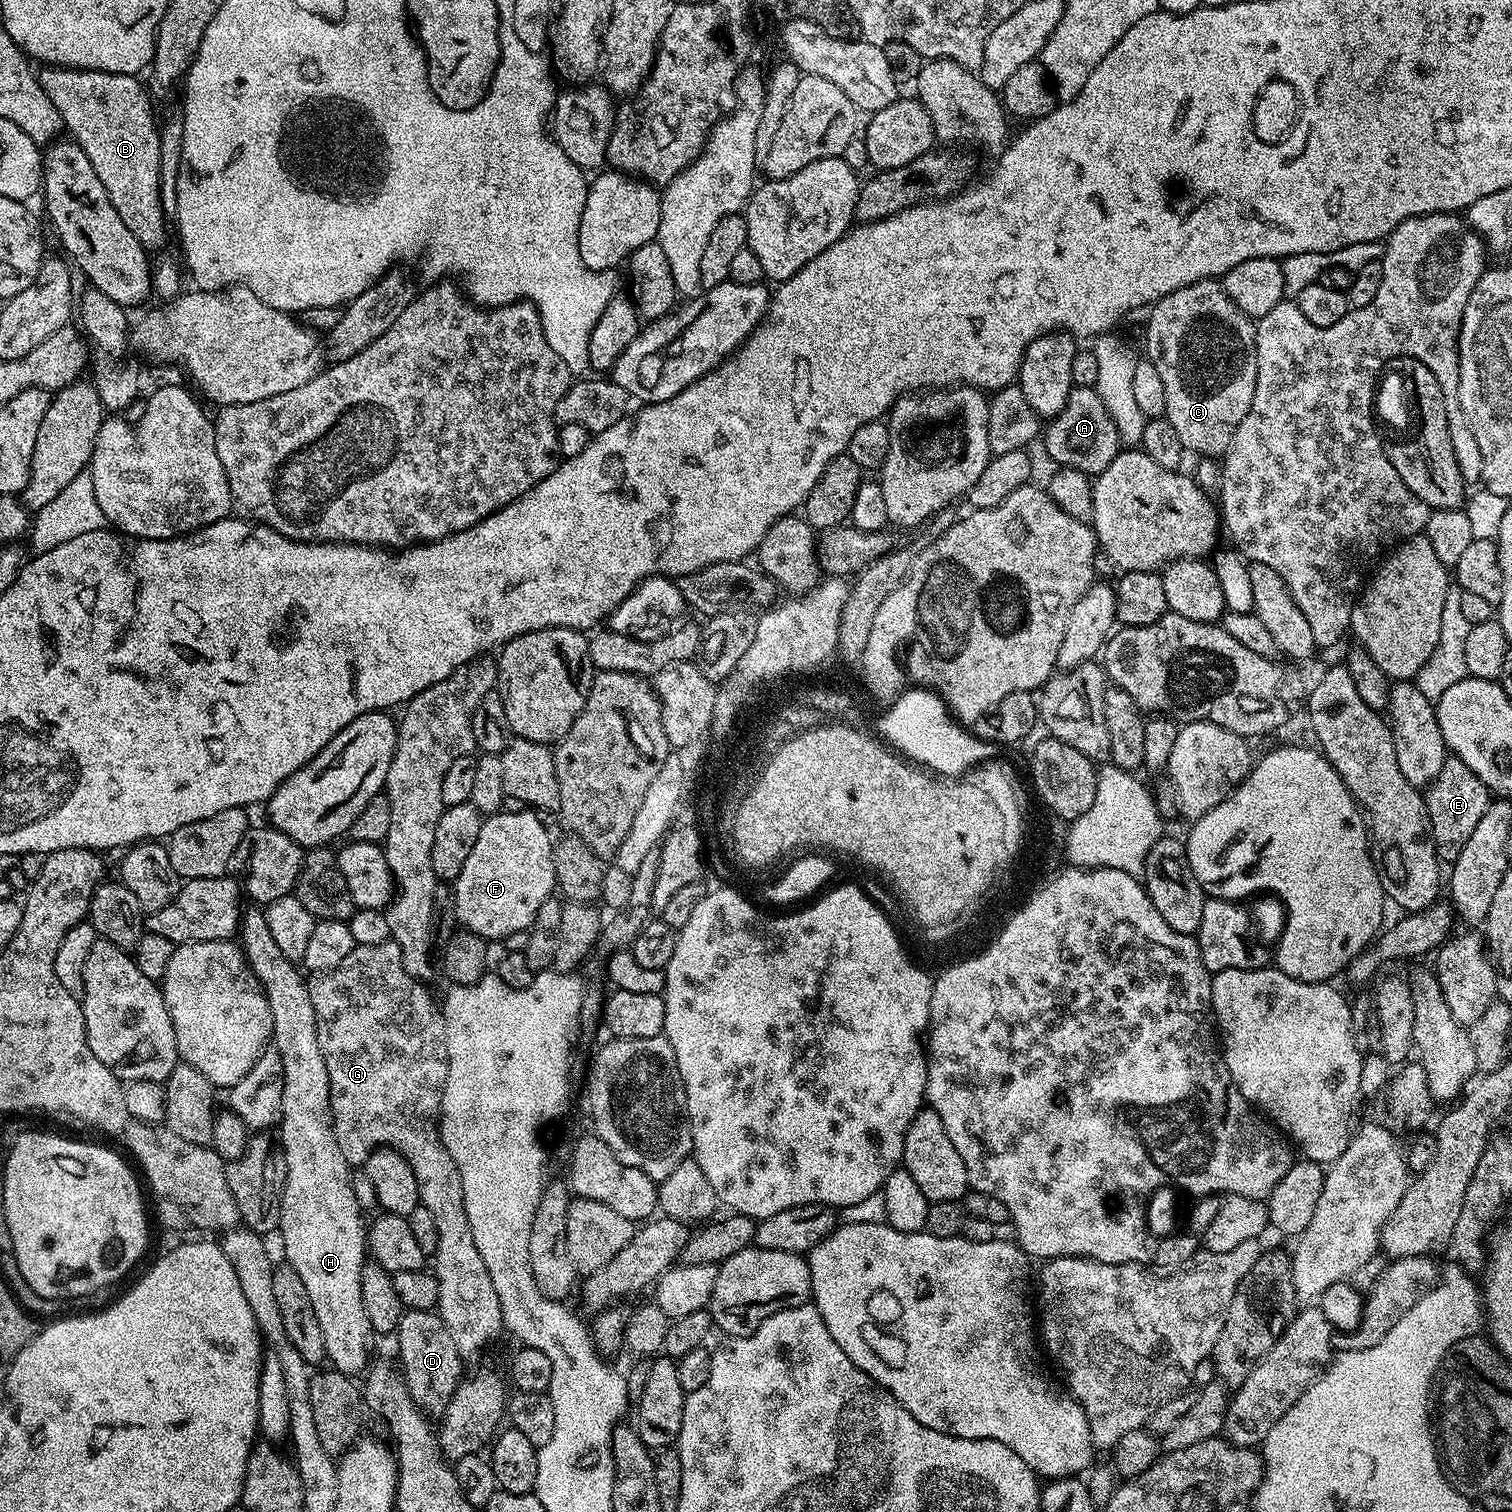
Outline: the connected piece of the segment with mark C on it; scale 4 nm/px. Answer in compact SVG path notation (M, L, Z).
M1216 278L1199 280L1190 286L1182 286L1170 294L1166 294L1161 300L1151 305L1148 314L1148 329L1144 332L1144 340L1148 343L1146 359L1152 363L1154 370L1158 370L1158 374L1162 378L1162 387L1166 390L1166 410L1164 411L1163 419L1168 420L1170 426L1174 426L1185 453L1192 454L1192 452L1197 452L1197 457L1200 458L1223 457L1234 438L1234 430L1238 430L1238 426L1242 426L1242 418L1246 418L1246 414L1254 402L1254 386L1256 385L1256 324L1249 320L1246 314L1242 314L1242 310L1238 310L1238 306L1234 306L1234 302L1230 302L1230 298L1226 298L1226 290L1223 283Z

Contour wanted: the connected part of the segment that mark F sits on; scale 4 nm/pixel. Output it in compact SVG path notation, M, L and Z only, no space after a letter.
M501 810L491 813L487 818L481 819L480 829L478 830L478 838L474 841L474 847L470 849L470 855L466 857L466 866L462 866L462 874L458 874L454 881L456 890L456 919L467 931L478 934L483 940L489 942L503 941L505 936L514 934L515 931L528 931L534 922L534 914L538 914L542 902L546 902L557 891L556 875L554 874L554 836L548 833L548 828L543 819L537 813L527 810L512 810L516 812L508 812L509 810Z

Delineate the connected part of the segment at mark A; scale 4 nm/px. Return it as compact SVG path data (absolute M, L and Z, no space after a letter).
M1073 387L1072 392L1066 398L1066 406L1054 417L1047 421L1042 432L1044 448L1054 465L1060 468L1073 468L1084 472L1089 478L1100 475L1110 462L1122 451L1122 441L1114 426L1114 420L1110 418L1110 410L1102 406L1102 398L1093 388Z

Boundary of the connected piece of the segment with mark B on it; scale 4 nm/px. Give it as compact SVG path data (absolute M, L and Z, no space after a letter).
M44 66L39 69L38 79L46 98L54 102L54 110L62 118L67 135L90 158L98 182L106 186L106 194L118 210L118 218L126 222L126 230L138 238L145 250L160 248L168 240L168 224L160 201L160 131L158 120L152 117L150 93L136 76L117 72L95 72L85 68L57 68Z

